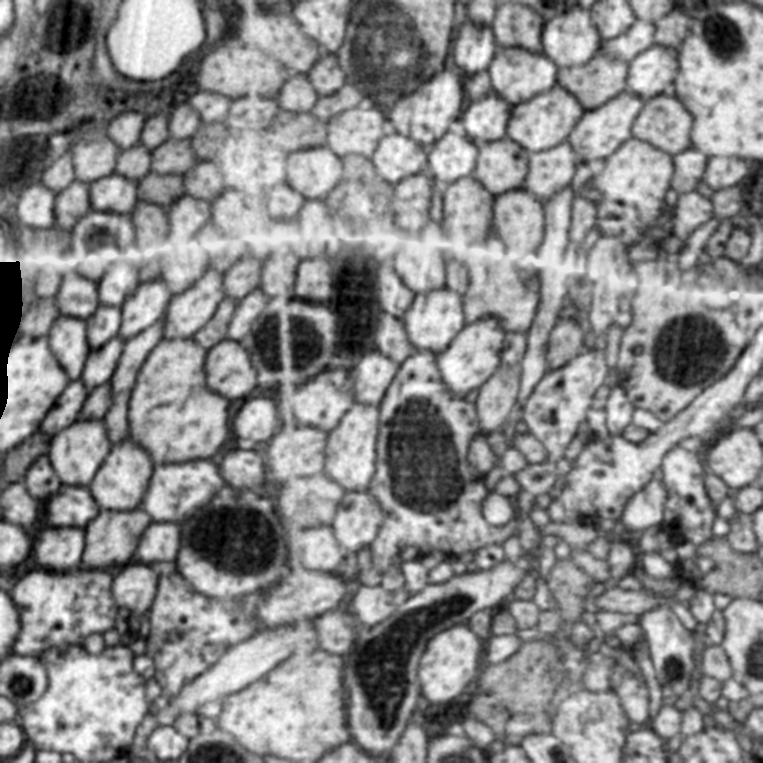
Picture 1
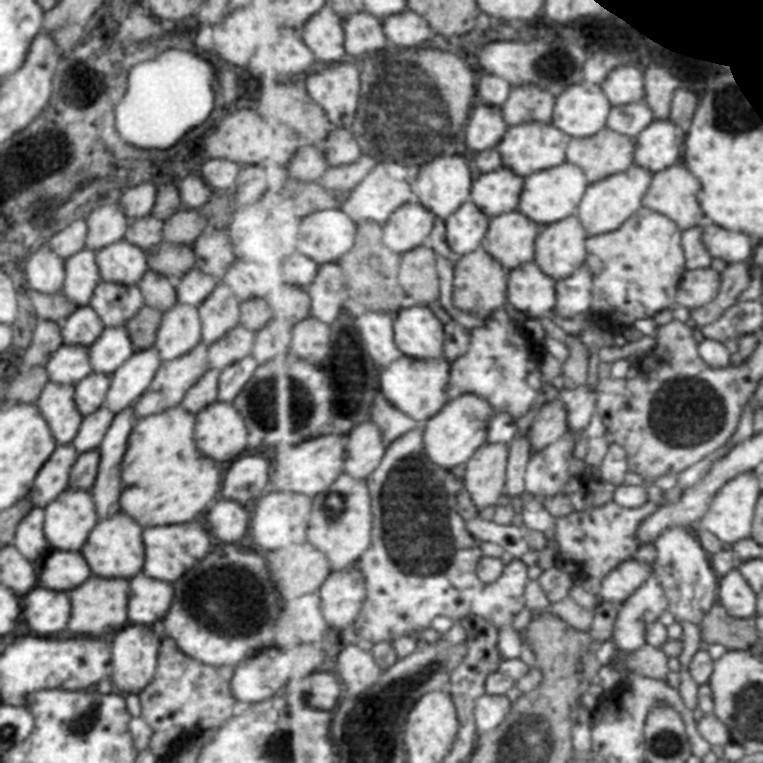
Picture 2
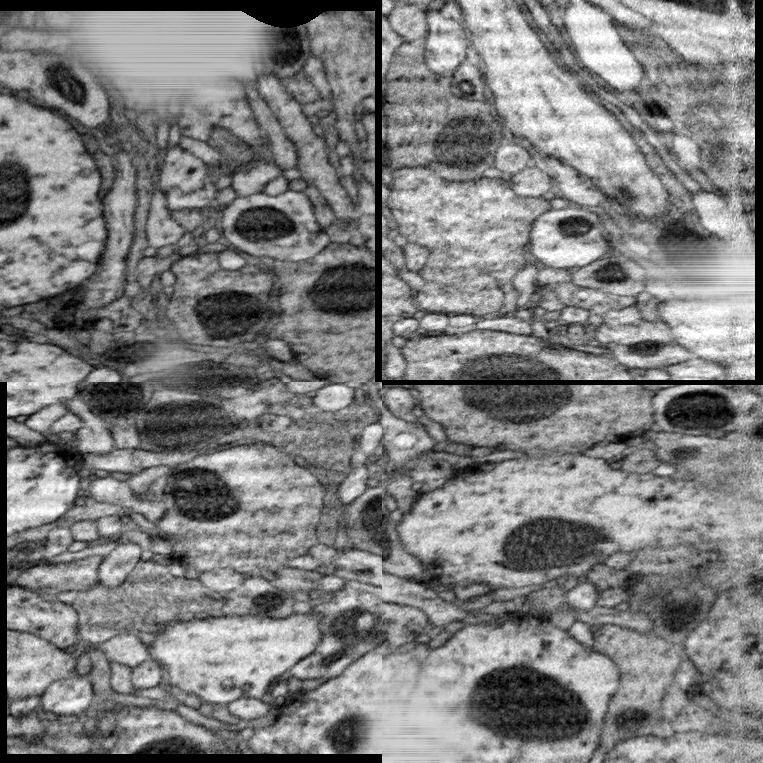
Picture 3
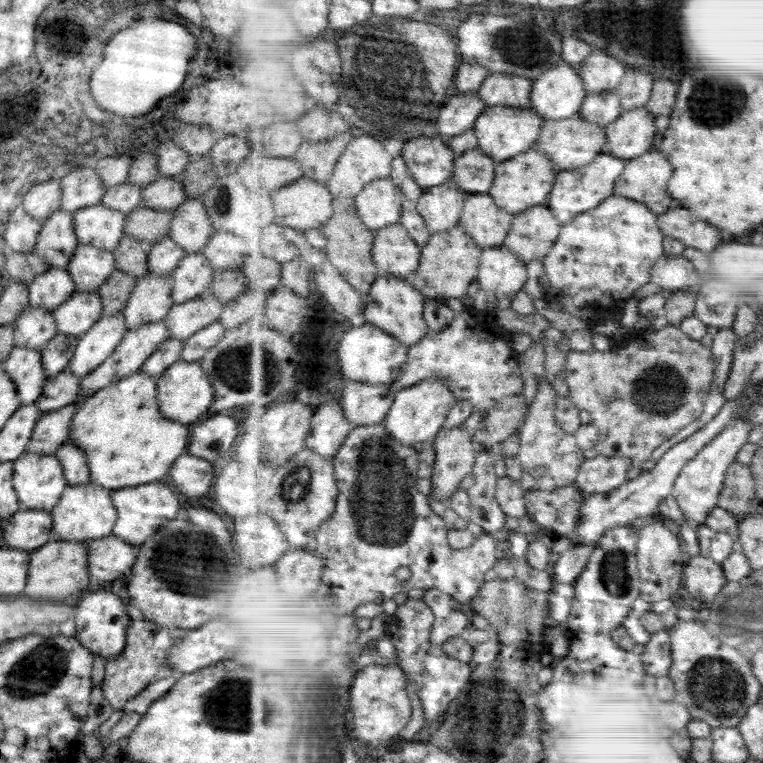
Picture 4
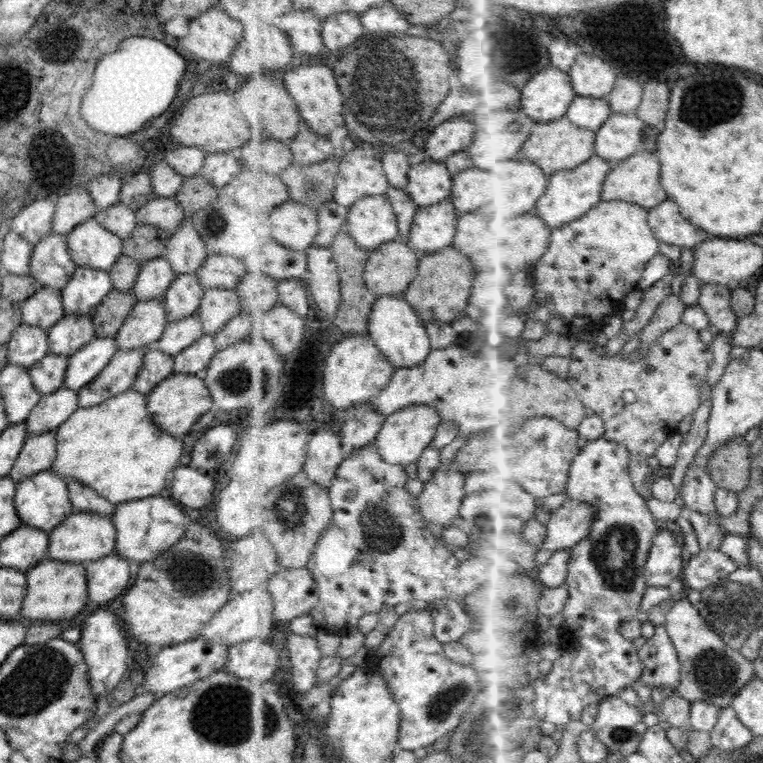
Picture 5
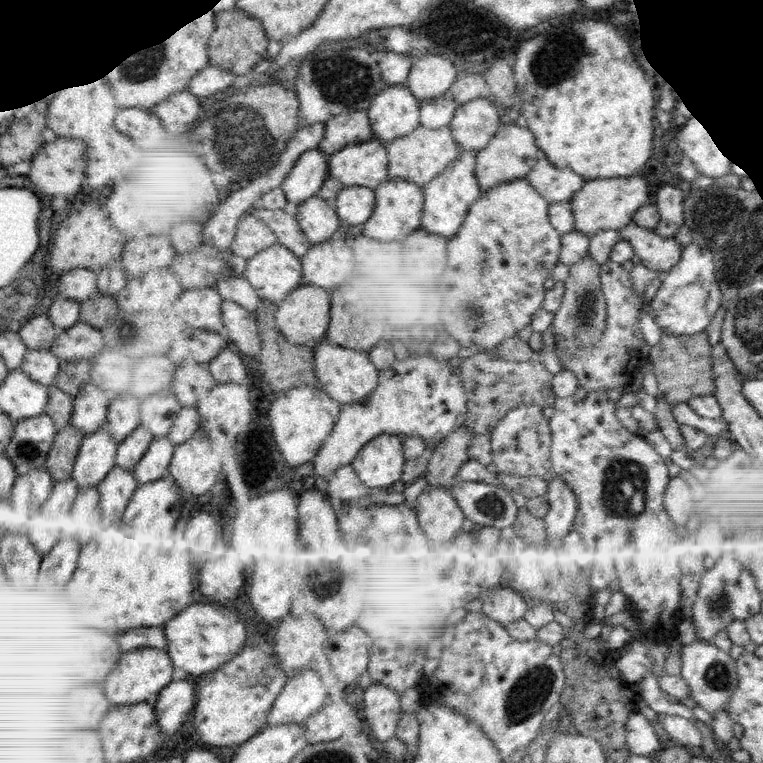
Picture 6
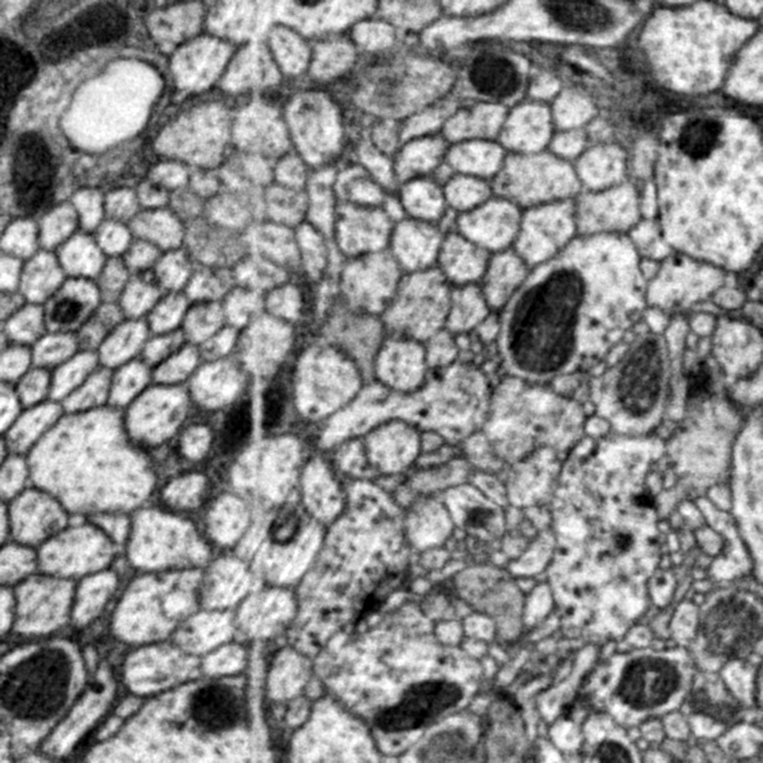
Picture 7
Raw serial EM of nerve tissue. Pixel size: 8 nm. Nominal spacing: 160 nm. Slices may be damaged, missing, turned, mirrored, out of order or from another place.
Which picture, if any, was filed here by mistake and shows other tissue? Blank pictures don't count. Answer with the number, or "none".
3

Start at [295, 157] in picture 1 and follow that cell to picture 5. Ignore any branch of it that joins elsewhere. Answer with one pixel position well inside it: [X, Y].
[292, 224]

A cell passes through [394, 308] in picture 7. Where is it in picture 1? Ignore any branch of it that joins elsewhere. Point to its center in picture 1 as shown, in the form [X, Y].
[469, 206]

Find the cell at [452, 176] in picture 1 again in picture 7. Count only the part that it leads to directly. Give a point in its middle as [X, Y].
[417, 244]

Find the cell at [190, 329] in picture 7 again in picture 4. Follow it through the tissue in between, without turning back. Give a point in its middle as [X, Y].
[227, 284]

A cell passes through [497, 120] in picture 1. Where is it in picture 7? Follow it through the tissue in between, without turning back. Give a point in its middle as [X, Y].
[463, 192]

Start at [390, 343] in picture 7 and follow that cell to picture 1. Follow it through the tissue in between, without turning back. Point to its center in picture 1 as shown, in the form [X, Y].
[421, 266]

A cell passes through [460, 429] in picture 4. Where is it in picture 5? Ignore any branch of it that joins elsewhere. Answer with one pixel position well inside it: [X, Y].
[441, 503]

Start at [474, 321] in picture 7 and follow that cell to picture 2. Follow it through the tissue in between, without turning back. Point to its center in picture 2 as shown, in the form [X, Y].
[531, 291]

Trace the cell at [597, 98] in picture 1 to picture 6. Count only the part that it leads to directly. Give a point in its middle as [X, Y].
[421, 156]

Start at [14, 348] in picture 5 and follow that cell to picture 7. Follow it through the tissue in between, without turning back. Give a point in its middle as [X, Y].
[9, 366]

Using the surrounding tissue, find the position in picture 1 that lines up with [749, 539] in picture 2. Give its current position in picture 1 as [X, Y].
[753, 477]

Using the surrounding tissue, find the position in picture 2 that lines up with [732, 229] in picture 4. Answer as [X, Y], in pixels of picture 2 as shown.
[752, 249]

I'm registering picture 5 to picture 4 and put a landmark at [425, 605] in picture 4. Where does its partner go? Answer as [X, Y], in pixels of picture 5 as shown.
[425, 613]

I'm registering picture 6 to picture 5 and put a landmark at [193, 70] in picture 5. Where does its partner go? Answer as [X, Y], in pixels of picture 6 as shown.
[53, 185]

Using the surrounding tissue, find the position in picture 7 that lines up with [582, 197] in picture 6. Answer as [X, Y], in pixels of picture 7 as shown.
[683, 262]

